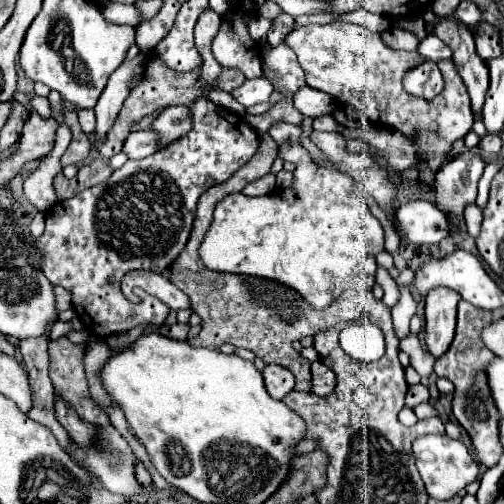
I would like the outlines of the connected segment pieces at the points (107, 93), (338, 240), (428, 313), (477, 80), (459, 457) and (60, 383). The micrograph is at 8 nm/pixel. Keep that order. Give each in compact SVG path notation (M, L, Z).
M139 54L133 62L123 62L111 76L109 82L95 106L95 114L97 114L97 126L95 126L95 136L97 138L105 138L105 134L109 132L109 128L113 126L123 100L129 96L129 82L135 76L141 76L145 70L147 58L143 54Z
M323 168L323 176L313 176L313 170L307 170L307 176L303 180L299 180L299 176L295 176L295 184L291 188L285 188L285 190L277 188L273 194L267 194L267 196L257 196L257 198L245 196L245 194L229 194L229 196L225 196L217 204L215 214L213 214L213 222L211 222L209 230L205 232L205 238L203 238L201 248L199 248L199 256L201 256L203 264L209 270L231 272L231 274L235 272L235 274L247 274L247 276L261 276L261 278L269 278L269 280L277 280L277 282L281 280L281 284L291 286L303 298L307 298L307 302L313 308L329 306L329 302L333 302L347 288L347 282L351 278L353 268L359 266L367 256L377 256L379 252L383 252L383 226L381 226L381 222L371 214L371 210L367 208L365 200L353 190L353 180L347 174L335 172L335 170L329 170L329 168Z
M437 288L427 294L425 304L425 344L427 352L435 358L443 356L453 338L457 326L457 292Z
M455 12L451 14L451 18L441 18L431 30L431 34L441 38L453 50L453 60L457 62L457 68L461 70L461 78L465 78L467 82L465 86L471 96L471 108L475 114L473 132L483 138L485 126L481 120L481 110L489 88L489 68L485 62L481 62L481 58L477 58L473 36L469 28L457 20Z
M427 434L417 438L413 442L413 456L415 456L415 466L425 482L427 494L437 500L449 500L453 494L471 484L479 474L479 464L473 454L469 456L467 446L461 440L449 438L447 434Z
M57 338L49 344L49 350L51 350L49 352L49 376L51 376L51 382L55 386L55 394L61 396L69 406L73 406L85 422L91 422L95 426L109 426L107 414L99 406L95 406L95 402L89 396L87 378L85 378L85 370L83 370L85 346L83 344L71 344L67 338Z

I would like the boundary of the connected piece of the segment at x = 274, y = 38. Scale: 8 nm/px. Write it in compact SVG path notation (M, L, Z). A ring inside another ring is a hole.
M281 14L279 18L273 20L273 26L271 26L269 34L267 34L267 42L269 42L271 46L279 46L293 30L295 30L295 20L293 20L293 16Z

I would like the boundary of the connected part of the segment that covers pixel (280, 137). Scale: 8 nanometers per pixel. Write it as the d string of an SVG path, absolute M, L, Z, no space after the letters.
M273 122L273 126L269 128L269 136L277 144L283 144L283 142L297 142L297 144L301 144L303 128L295 126L295 124L289 124L289 122Z

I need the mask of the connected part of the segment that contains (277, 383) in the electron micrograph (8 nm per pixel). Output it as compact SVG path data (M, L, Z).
M267 364L263 370L263 378L265 378L265 388L267 388L269 396L275 400L281 400L295 386L293 374L279 364Z

